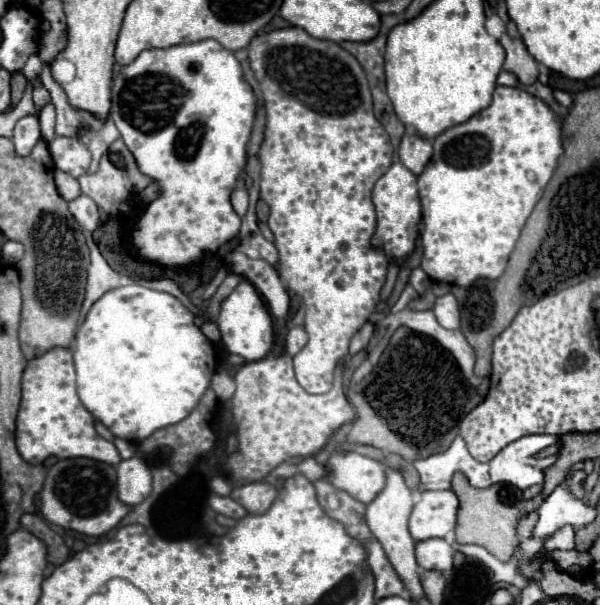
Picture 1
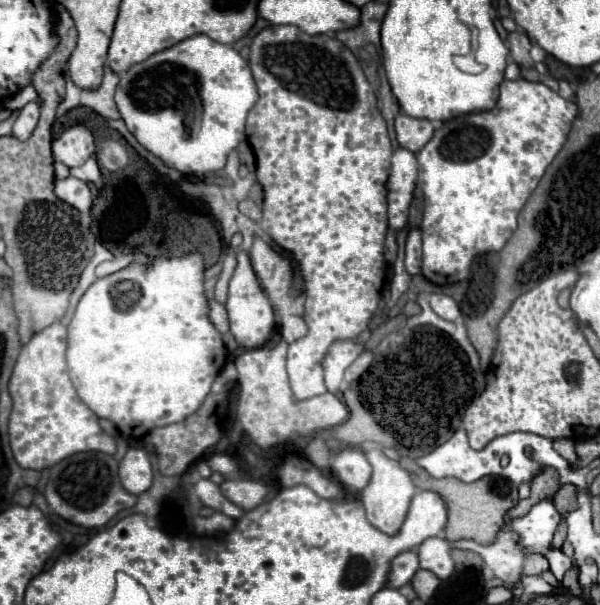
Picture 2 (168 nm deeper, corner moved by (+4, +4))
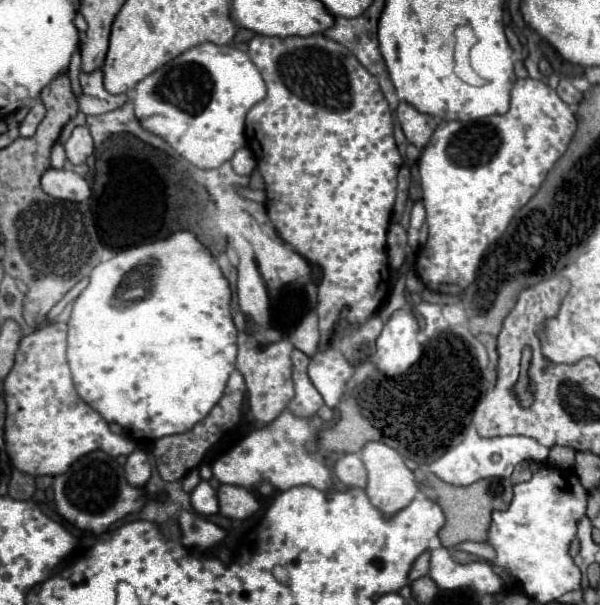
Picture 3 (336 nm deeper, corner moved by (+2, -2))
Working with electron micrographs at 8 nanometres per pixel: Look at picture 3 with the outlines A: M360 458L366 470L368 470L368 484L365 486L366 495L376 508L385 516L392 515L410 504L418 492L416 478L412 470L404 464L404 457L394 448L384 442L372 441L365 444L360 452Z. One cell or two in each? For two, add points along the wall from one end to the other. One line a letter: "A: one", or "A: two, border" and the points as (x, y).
A: one

